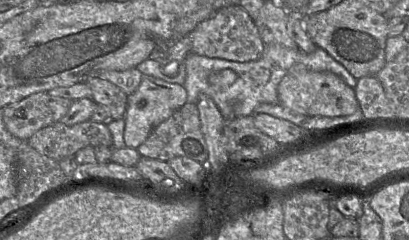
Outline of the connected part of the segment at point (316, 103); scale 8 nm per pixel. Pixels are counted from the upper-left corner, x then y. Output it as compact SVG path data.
M302 64L294 65L278 86L278 101L290 111L311 117L346 117L359 110L355 91L331 72L316 72Z

